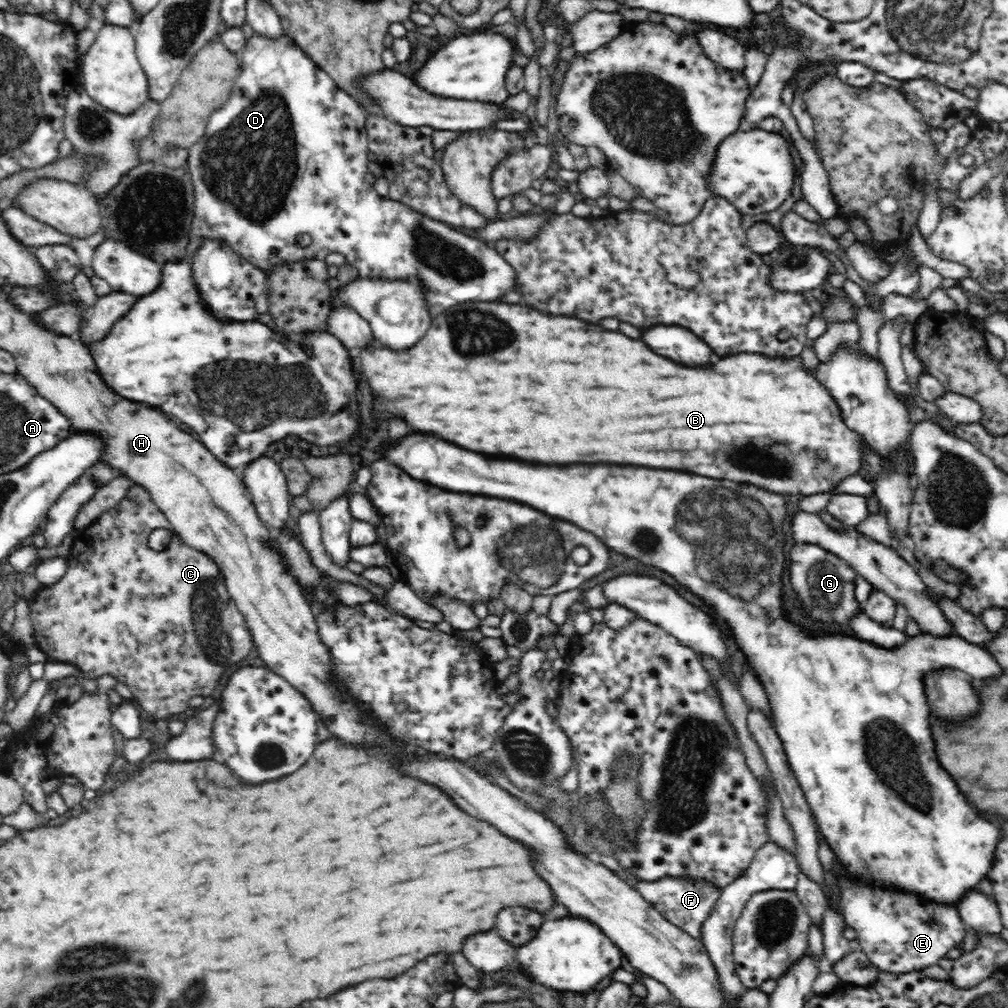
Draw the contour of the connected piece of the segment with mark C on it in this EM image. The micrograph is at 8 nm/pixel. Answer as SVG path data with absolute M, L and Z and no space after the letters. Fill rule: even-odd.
M132 485L128 488L127 495L118 504L109 508L100 518L97 518L90 526L79 529L73 536L74 542L70 552L67 554L67 571L65 575L50 586L44 586L37 590L28 600L30 614L32 615L34 638L38 640L38 647L44 654L58 658L64 663L69 663L78 668L88 678L99 678L103 674L111 674L117 682L126 684L132 692L134 701L137 701L142 710L151 714L154 719L166 719L175 715L183 717L188 715L190 708L188 703L193 696L203 696L210 701L210 696L220 682L220 672L224 672L230 664L236 664L250 654L253 649L253 635L249 631L245 615L237 609L229 591L225 587L225 575L222 573L218 563L214 562L202 550L188 547L182 543L178 533L173 530L170 521L165 514L157 507L149 491L143 486ZM156 528L164 528L172 533L172 540L164 550L152 550L148 546L148 536Z

